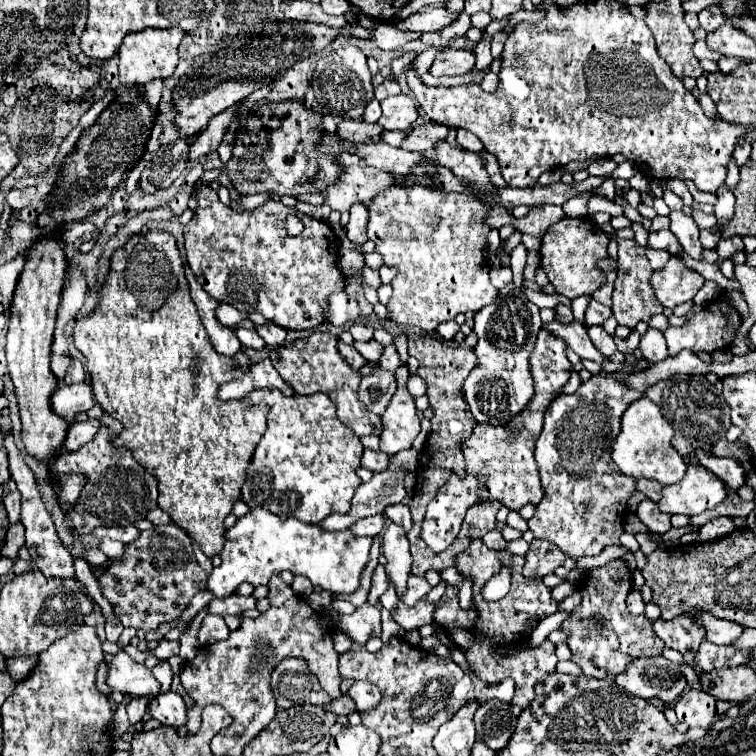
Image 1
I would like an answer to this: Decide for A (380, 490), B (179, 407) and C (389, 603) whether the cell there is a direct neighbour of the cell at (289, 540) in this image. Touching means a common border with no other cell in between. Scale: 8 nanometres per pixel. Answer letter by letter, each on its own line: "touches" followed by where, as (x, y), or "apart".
A: touches (330, 530)
B: touches (224, 542)
C: apart

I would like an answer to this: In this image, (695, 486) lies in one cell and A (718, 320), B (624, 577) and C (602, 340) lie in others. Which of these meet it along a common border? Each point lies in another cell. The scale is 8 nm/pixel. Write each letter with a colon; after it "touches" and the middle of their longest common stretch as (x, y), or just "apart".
A: apart
B: apart
C: apart

